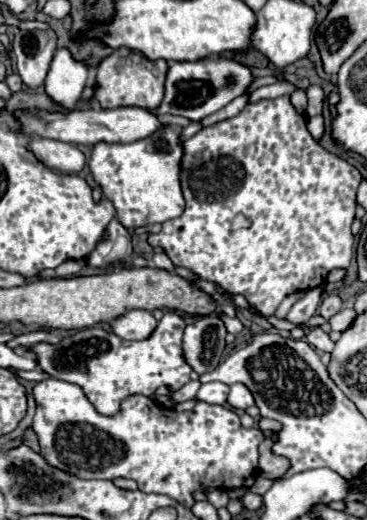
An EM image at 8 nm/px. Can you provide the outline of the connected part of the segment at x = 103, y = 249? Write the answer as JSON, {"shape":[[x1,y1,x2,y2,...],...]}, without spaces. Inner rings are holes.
{"shape":[[112,220,106,230,104,242,98,244,98,248,86,258,90,266,104,268,108,264,116,264,120,260,128,260,132,254,132,236,130,230,120,224,120,220]]}

